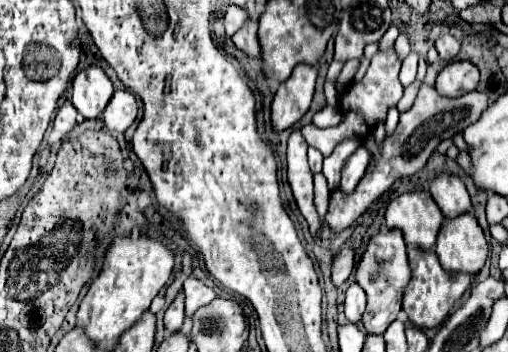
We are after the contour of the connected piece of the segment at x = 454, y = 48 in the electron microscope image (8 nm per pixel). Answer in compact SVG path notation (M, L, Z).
M445 33L443 37L439 37L435 41L435 47L439 51L439 57L443 61L447 61L447 63L453 61L453 59L457 59L457 55L459 55L459 41L453 35L449 35L449 33Z

